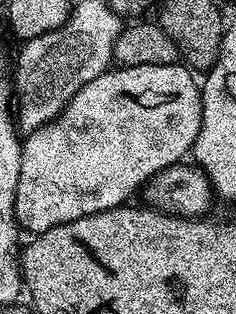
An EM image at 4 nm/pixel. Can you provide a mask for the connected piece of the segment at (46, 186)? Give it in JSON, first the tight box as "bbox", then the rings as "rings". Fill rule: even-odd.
{"bbox":[16,64,202,235],"rings":[[[175,64],[170,66],[150,67],[124,67],[111,68],[105,74],[96,76],[72,100],[53,118],[48,124],[44,124],[38,130],[31,130],[25,135],[22,143],[22,155],[20,156],[20,180],[16,183],[16,220],[23,231],[30,230],[31,235],[42,234],[48,228],[56,228],[56,224],[64,224],[68,220],[80,220],[80,216],[95,214],[101,210],[111,210],[123,205],[126,198],[133,190],[141,191],[146,183],[154,175],[159,174],[164,168],[177,166],[182,158],[194,149],[194,141],[200,132],[200,120],[202,119],[202,92],[199,83],[194,83],[195,75],[185,65]]]}

